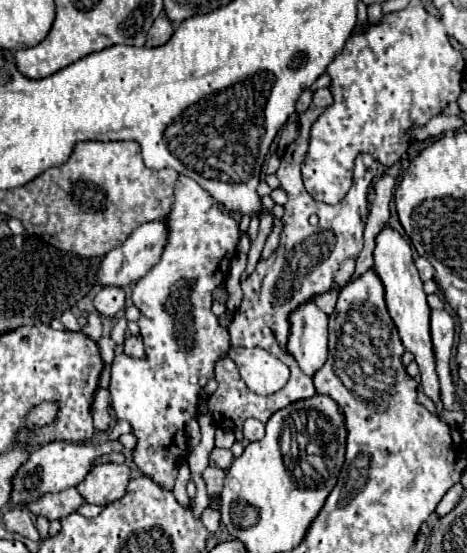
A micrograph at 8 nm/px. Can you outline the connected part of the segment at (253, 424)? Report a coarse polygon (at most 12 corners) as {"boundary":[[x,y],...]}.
{"boundary":[[248,419],[242,433],[244,439],[260,441],[264,437],[264,423]]}

